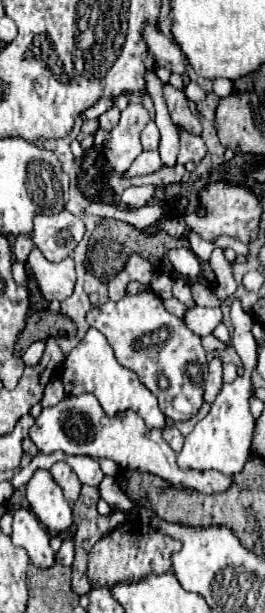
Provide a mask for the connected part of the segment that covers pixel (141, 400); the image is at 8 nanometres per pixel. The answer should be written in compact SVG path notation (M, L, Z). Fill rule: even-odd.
M90 328L86 336L80 340L80 344L68 354L62 370L62 384L66 396L82 392L94 394L108 416L114 416L116 412L122 410L134 410L146 422L148 428L164 428L166 416L160 412L156 396L138 380L138 376L132 370L116 362L108 340L96 328Z

